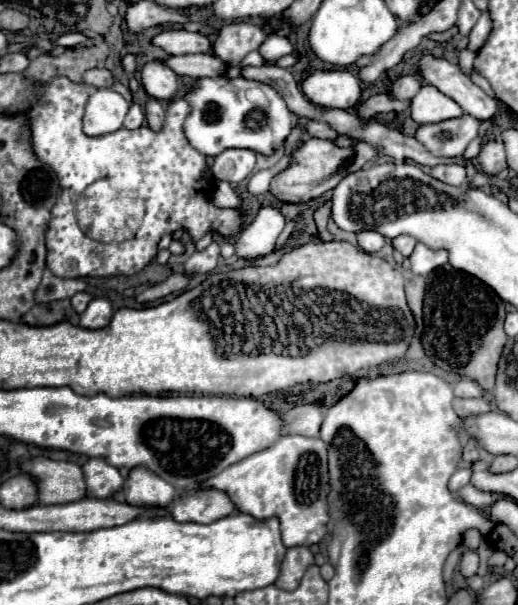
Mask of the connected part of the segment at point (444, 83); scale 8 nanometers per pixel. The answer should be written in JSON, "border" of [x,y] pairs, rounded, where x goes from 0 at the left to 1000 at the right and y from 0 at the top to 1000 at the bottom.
{"border":[[[817,91],[809,101],[809,124],[851,154],[871,160],[890,174],[890,180],[929,200],[944,200],[967,187],[963,164],[944,160],[925,140],[909,134],[882,107],[844,98],[836,91]]]}

